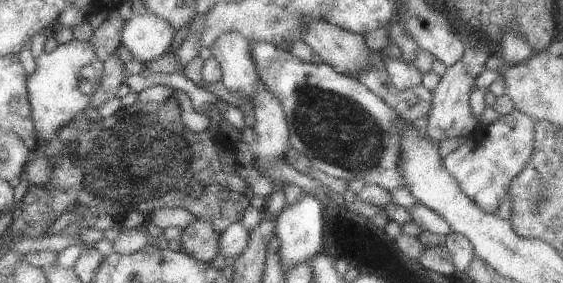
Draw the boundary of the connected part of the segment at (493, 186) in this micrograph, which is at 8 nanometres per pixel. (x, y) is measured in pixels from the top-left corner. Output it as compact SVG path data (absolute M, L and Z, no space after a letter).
M513 110L488 126L482 126L477 133L447 157L441 158L441 165L451 173L459 183L461 191L474 201L485 213L495 214L497 208L509 193L511 181L523 171L527 161L535 151L535 125L538 121Z

